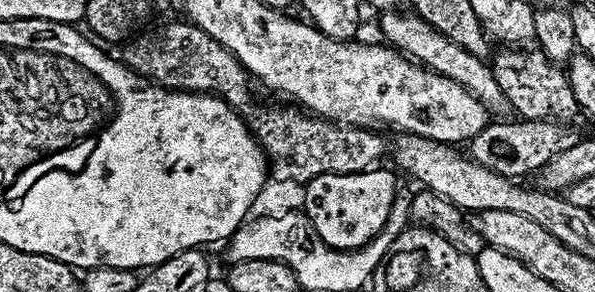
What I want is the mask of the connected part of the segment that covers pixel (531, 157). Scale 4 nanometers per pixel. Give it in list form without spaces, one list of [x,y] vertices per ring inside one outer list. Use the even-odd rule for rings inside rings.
[[[525,119],[516,123],[489,122],[482,133],[478,133],[466,144],[470,158],[478,165],[490,169],[494,173],[504,175],[516,181],[519,175],[539,172],[558,153],[570,149],[578,141],[578,135],[571,131],[571,126],[554,123],[550,119]]]

